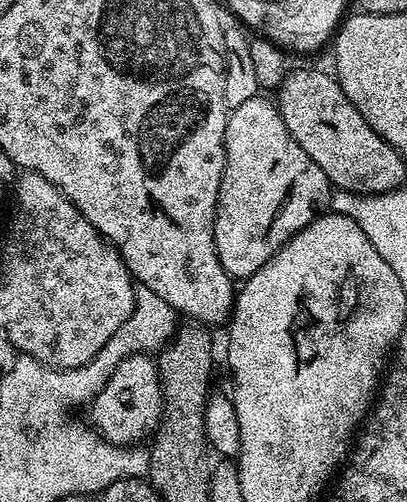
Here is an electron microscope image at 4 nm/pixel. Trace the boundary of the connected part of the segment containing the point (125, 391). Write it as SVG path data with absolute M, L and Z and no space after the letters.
M142 353L126 357L113 371L95 400L90 402L90 409L90 424L103 440L128 447L138 446L143 440L146 442L163 420L163 388L159 386L156 362Z

